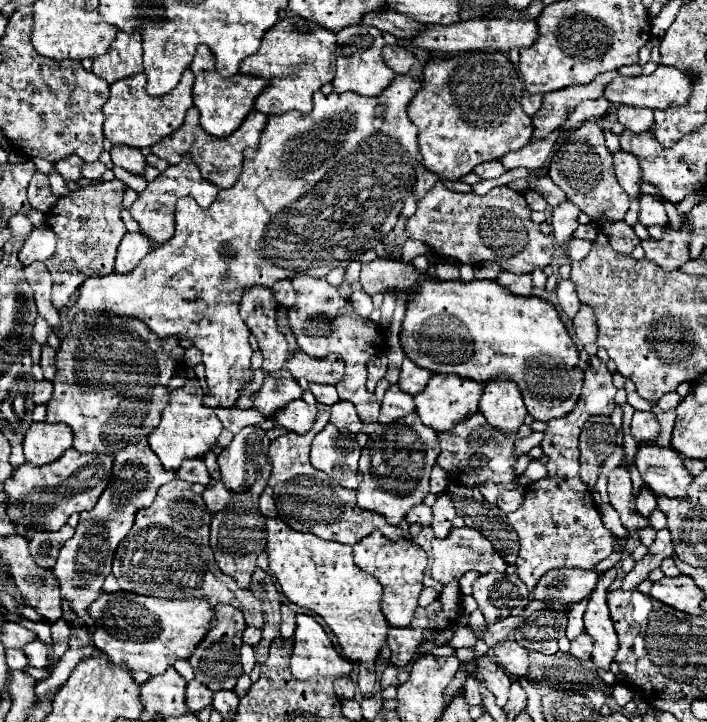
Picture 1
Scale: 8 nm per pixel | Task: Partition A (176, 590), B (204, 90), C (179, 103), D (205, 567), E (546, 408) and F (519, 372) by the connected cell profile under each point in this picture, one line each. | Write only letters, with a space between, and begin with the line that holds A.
A D
B
C
E F

